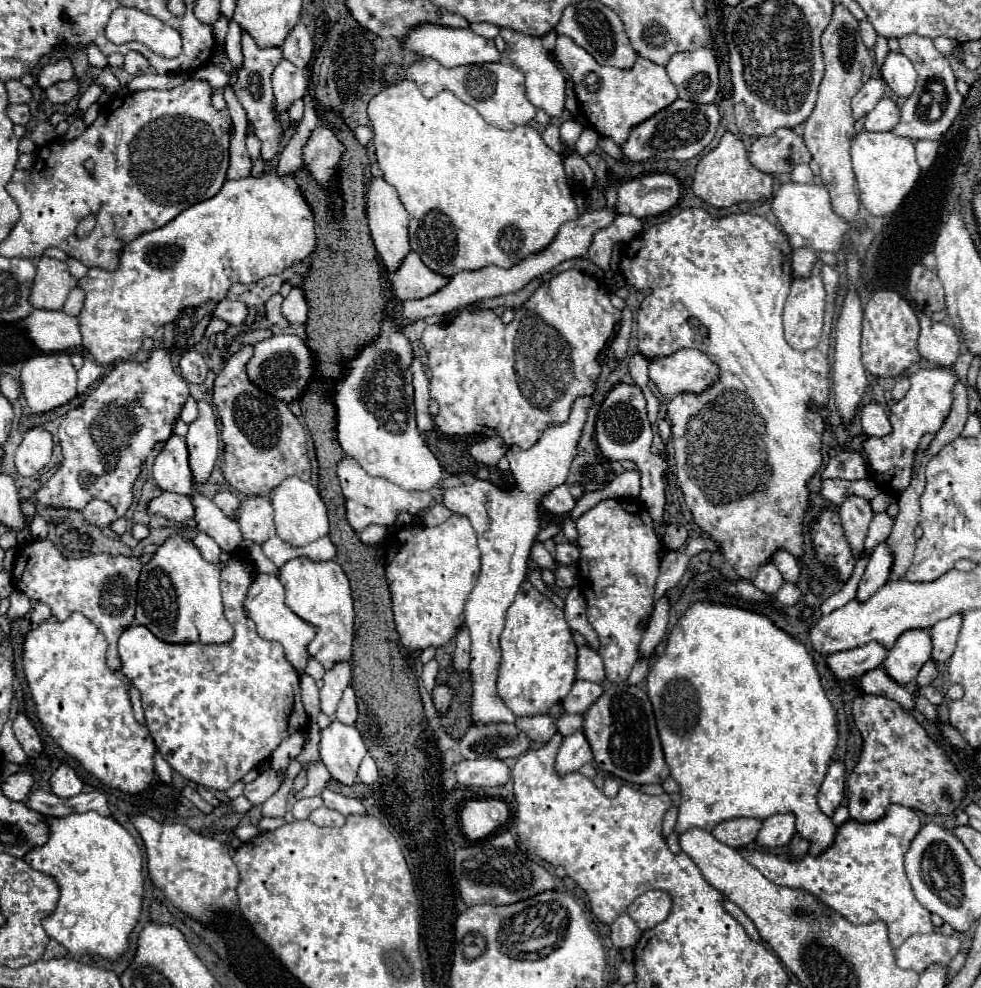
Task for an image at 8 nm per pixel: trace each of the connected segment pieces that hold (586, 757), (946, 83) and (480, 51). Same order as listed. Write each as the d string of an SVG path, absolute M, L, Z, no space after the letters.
M577 731L563 739L557 759L555 759L555 773L565 777L569 773L579 771L585 763L591 763L591 761L593 761L591 747L589 747L585 735L581 731Z
M905 35L899 39L899 45L901 45L901 53L905 53L905 57L909 57L913 67L917 69L919 79L917 79L917 87L915 87L913 95L907 97L901 107L901 119L895 125L893 133L897 133L899 137L913 139L913 141L939 139L951 127L951 123L957 117L961 103L963 103L963 97L955 89L955 77L953 77L951 65L947 61L947 57L935 49L935 45L929 37Z
M421 25L409 33L409 37L405 39L405 47L415 51L417 55L437 59L443 67L459 67L459 65L469 65L469 63L495 63L501 59L501 53L495 47L495 41L481 37L473 33L471 29Z

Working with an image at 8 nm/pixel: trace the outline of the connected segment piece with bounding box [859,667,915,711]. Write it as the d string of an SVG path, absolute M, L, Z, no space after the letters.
M877 667L877 669L861 675L859 681L861 681L861 689L865 693L869 693L869 695L881 695L881 697L893 699L893 701L897 701L899 705L903 705L909 711L915 705L913 695L903 685L899 685L897 681L893 681L883 667Z

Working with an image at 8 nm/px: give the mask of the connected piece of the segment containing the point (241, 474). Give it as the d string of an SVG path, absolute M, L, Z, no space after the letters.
M245 345L229 357L225 369L215 379L213 403L223 423L221 439L225 443L225 453L221 471L225 475L225 481L239 493L267 495L291 475L309 481L311 465L307 457L305 429L301 421L291 413L287 403L259 391L247 379L245 365L251 355L253 347Z

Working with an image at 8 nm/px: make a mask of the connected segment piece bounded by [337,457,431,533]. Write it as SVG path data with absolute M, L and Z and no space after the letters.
M345 457L345 459L339 461L337 477L339 477L339 483L341 483L343 497L345 497L345 511L347 511L347 517L349 517L349 525L353 525L353 529L357 529L357 533L361 533L371 523L393 525L393 521L397 519L397 515L401 511L417 515L431 505L431 495L429 493L407 491L407 489L401 489L399 485L387 481L387 479L371 477L351 457Z

